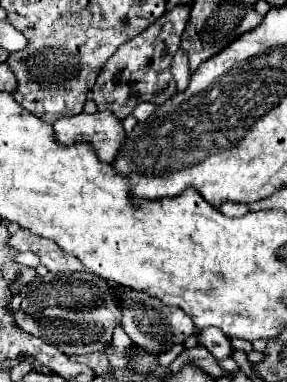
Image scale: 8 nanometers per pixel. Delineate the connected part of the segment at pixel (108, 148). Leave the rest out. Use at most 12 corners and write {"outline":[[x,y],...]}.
{"outline":[[108,111],[60,117],[60,145],[88,143],[110,163],[126,131]]}

